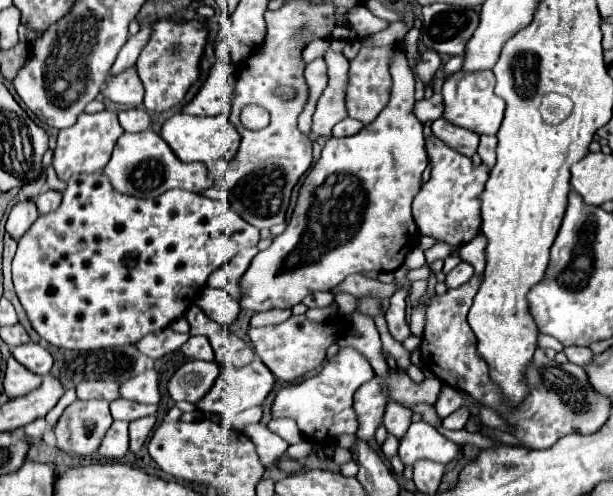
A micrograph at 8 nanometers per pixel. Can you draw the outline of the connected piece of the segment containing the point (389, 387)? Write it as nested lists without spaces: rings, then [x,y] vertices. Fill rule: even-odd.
[[[388,368],[388,376],[386,378],[380,378],[380,376],[374,376],[370,382],[368,382],[368,388],[358,388],[353,397],[353,408],[356,413],[356,420],[358,420],[358,432],[356,436],[360,440],[370,440],[376,432],[376,428],[382,424],[382,416],[384,416],[384,410],[386,410],[386,404],[390,400],[406,406],[406,408],[412,408],[420,402],[424,404],[430,404],[434,406],[438,402],[438,396],[440,396],[440,388],[442,388],[442,382],[438,382],[436,378],[424,378],[420,384],[414,382],[406,372],[400,372],[396,368]]]

